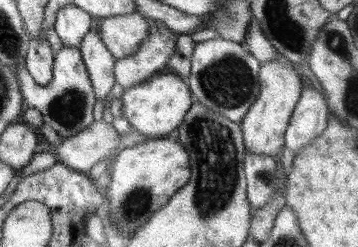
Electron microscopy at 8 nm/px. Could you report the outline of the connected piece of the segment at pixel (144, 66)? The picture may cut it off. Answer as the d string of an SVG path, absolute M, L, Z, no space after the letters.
M146 19L149 24L147 39L132 56L115 61L114 76L124 89L136 86L169 68L168 59L174 52L178 35L161 22Z

